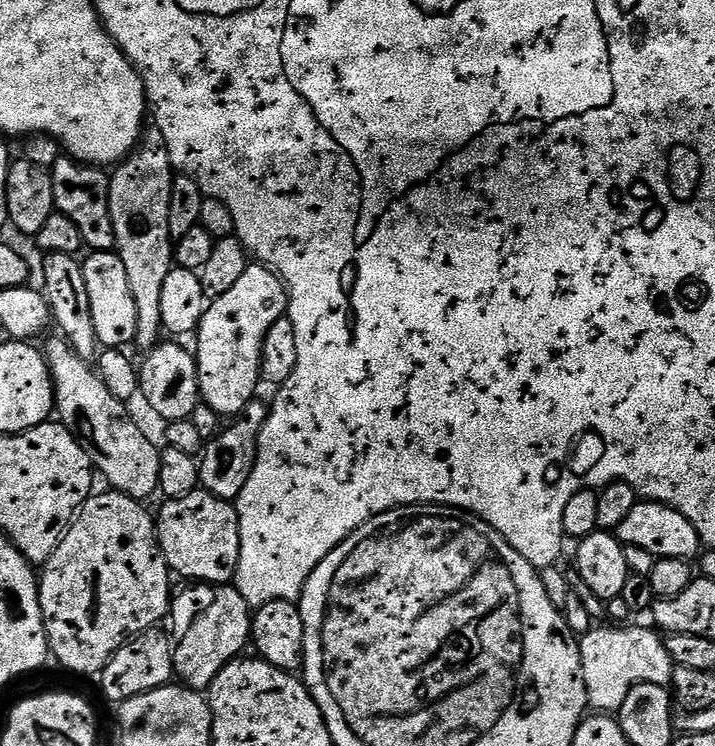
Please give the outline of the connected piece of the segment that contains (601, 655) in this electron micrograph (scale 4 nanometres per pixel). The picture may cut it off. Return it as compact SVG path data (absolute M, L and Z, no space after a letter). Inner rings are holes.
M608 626L612 628L593 627L591 632L579 637L580 661L582 662L582 674L586 682L586 694L588 703L597 713L616 714L626 699L626 694L636 683L658 683L671 685L673 662L666 650L664 640L659 631L648 628L624 628L628 626Z

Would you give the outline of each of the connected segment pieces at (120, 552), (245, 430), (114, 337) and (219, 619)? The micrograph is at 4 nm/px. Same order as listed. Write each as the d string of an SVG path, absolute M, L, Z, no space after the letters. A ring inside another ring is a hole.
M107 490L99 496L93 494L84 501L83 508L77 511L72 525L68 528L67 534L62 538L62 542L58 546L58 550L54 550L54 554L48 559L48 563L43 565L42 571L38 576L40 586L40 609L42 610L42 618L44 619L44 629L48 635L48 647L54 660L57 660L64 668L69 668L72 672L93 672L99 674L103 672L104 667L108 665L110 659L121 648L123 644L128 643L134 636L140 635L157 627L156 624L164 615L169 615L170 604L168 608L168 576L170 577L170 569L164 560L164 555L160 549L160 543L156 537L156 522L153 513L144 509L145 505L134 499L132 496L126 495L124 492L115 490Z
M255 399L247 404L246 410L240 412L234 424L228 425L210 440L203 449L199 459L200 485L220 500L235 501L242 487L249 481L253 466L256 464L256 440L260 436L261 428L268 417L269 405Z
M89 251L88 257L83 257L86 290L90 294L90 318L94 318L94 334L98 338L101 349L127 349L136 339L138 330L138 306L134 306L134 294L130 294L130 281L126 279L126 266L122 266L122 258L116 251Z
M200 586L197 589L196 596L204 603L201 608L192 609L188 604L180 604L177 608L175 605L174 608L174 616L176 612L180 619L176 628L184 633L172 649L172 666L175 675L187 687L207 690L220 671L231 660L237 659L244 647L249 647L253 613L235 586Z

